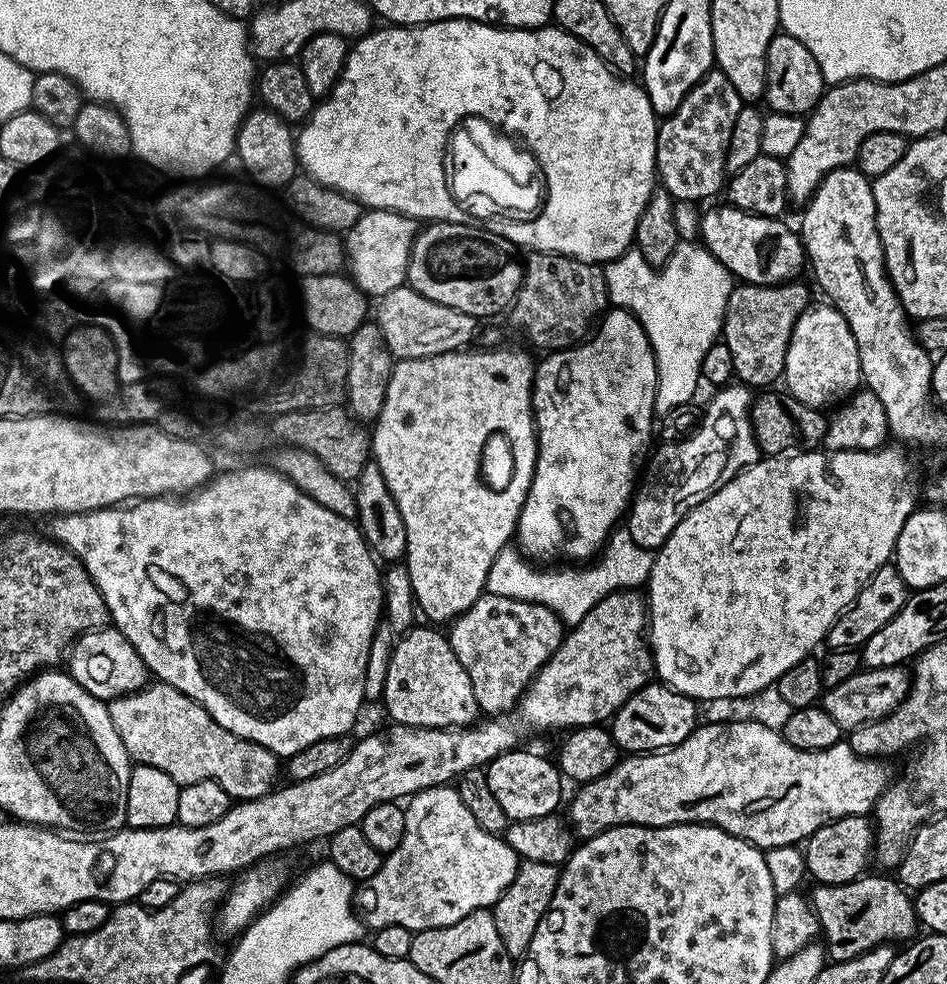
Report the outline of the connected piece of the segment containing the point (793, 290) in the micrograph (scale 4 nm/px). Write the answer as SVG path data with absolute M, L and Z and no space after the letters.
M801 282L746 284L733 287L724 311L722 343L730 346L734 376L739 383L764 390L779 381L786 366L786 350L799 316L810 306L808 288Z

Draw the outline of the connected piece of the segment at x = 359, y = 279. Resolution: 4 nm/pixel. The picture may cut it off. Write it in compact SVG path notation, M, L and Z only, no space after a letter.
M370 208L361 211L358 222L354 222L354 226L349 228L346 233L346 264L349 269L352 267L351 279L356 281L365 294L372 298L379 298L390 290L405 287L408 279L410 250L416 240L417 231L417 221L410 216L403 216L401 212L385 208Z

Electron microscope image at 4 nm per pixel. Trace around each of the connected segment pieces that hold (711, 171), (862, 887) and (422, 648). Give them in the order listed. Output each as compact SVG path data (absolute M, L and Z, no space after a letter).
M713 70L692 87L674 114L659 121L656 130L656 175L673 201L701 202L725 191L730 134L734 131L738 110L745 104L738 90L734 90L730 78L719 70Z
M865 874L848 884L816 884L810 892L812 909L820 919L820 931L829 961L855 960L863 952L871 952L877 944L896 940L908 942L917 935L913 897L893 877L893 881L888 877L891 875L880 875L884 876Z
M414 626L403 633L392 646L382 697L389 721L410 724L413 728L450 728L477 723L481 711L474 698L474 686L470 686L470 674L462 670L462 662L458 662L448 644L447 635L432 626L420 627Z

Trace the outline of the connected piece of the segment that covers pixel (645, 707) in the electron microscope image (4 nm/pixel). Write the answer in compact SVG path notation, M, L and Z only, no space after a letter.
M649 682L638 689L612 717L610 727L613 737L604 726L571 729L565 735L568 737L560 748L558 767L567 779L569 776L570 779L576 780L577 785L582 785L590 783L594 778L602 778L602 774L620 763L620 748L625 748L623 751L628 754L651 754L665 748L673 748L698 727L696 708L697 701L691 696L675 692L663 682Z

